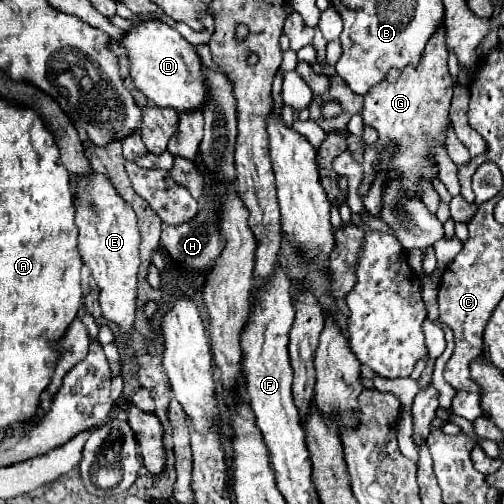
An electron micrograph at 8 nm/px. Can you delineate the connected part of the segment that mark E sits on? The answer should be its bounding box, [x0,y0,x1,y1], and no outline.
[75,172,139,354]

